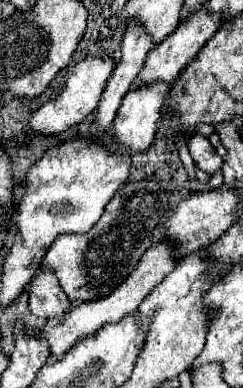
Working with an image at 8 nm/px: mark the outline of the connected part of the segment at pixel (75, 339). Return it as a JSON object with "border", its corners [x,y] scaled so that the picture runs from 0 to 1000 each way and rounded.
{"border":[[[650,629],[634,639],[609,639],[584,655],[584,670],[568,675],[568,691],[453,763],[412,768],[395,778],[370,778],[370,784],[305,789],[288,804],[272,804],[280,814],[255,820],[255,825],[189,825],[189,840],[140,851],[140,866],[198,881],[198,897],[206,897],[206,912],[222,918],[222,928],[255,928],[263,912],[296,892],[313,892],[329,876],[346,876],[362,866],[387,866],[428,835],[486,830],[519,809],[543,809],[551,794],[568,794],[568,784],[584,778],[584,763],[601,763],[601,753],[617,753],[617,742],[658,732],[716,696],[716,686],[724,680],[716,680],[716,670],[700,670],[700,649],[683,649],[683,639],[667,639],[667,629]]]}

